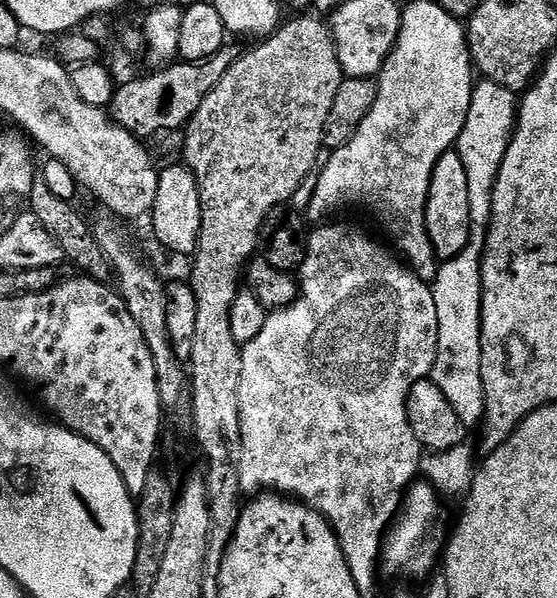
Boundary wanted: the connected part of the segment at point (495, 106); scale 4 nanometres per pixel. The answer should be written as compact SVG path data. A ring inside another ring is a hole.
M481 79L473 87L470 98L470 110L466 114L466 126L462 126L462 134L454 145L454 151L462 158L462 166L466 166L466 183L470 189L470 238L462 250L454 258L443 261L434 273L430 287L434 294L434 306L438 306L438 346L436 361L432 367L431 380L446 394L446 402L454 406L454 414L458 414L461 425L465 429L481 423L484 418L484 387L482 386L482 350L480 349L480 331L482 330L482 274L480 262L484 255L484 239L488 237L488 224L492 221L492 191L498 170L502 166L502 158L506 158L508 143L512 141L512 132L516 129L518 111L517 93L503 88L493 80Z

